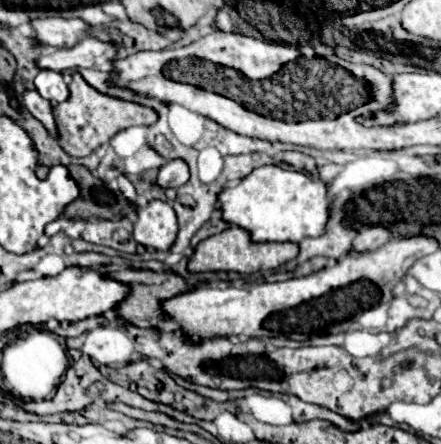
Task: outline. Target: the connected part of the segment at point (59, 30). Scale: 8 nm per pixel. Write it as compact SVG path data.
M34 19L32 27L38 31L40 43L68 49L86 37L86 23L80 19Z

